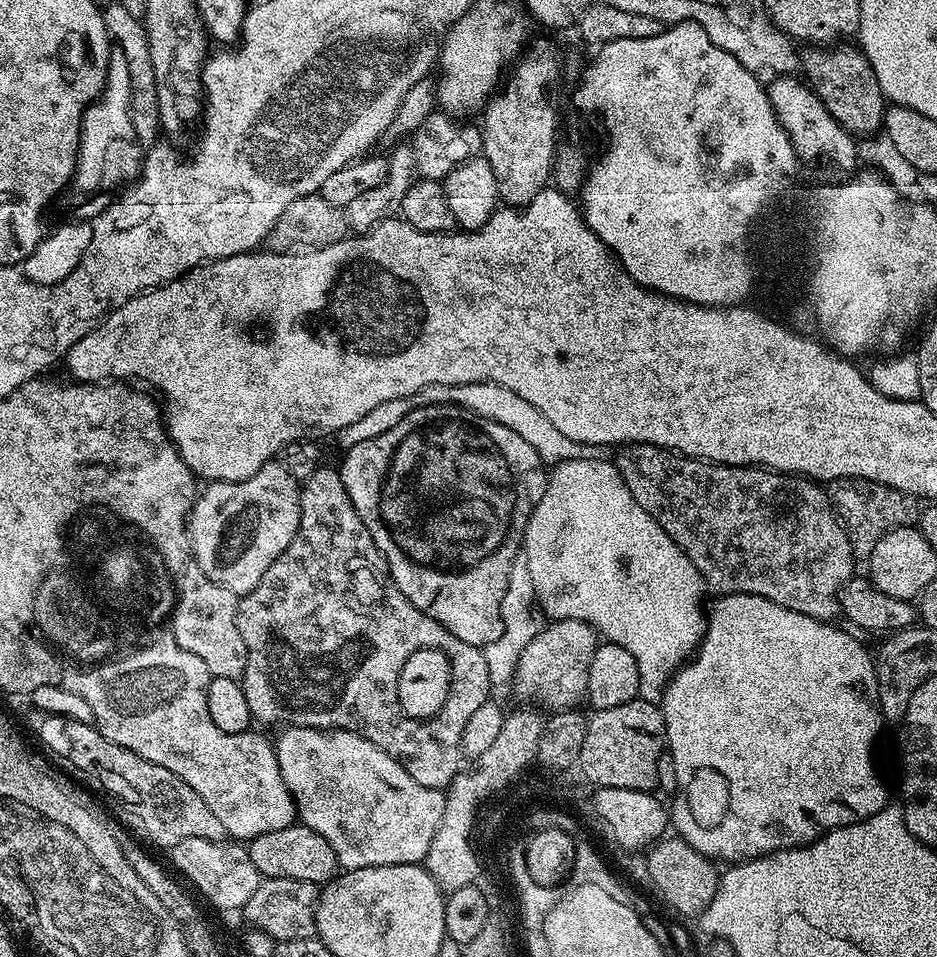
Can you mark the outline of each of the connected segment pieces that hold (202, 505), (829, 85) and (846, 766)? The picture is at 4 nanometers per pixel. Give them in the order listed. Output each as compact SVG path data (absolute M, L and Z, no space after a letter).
M282 462L263 464L254 474L250 474L250 478L238 482L213 480L205 483L199 489L196 503L192 506L186 525L190 533L190 556L195 564L200 567L202 574L206 574L206 578L210 578L210 582L218 582L218 586L233 592L237 598L245 596L250 590L254 590L254 586L258 586L258 582L262 582L262 574L266 574L266 570L270 570L270 566L274 566L276 559L284 553L286 546L290 546L290 542L294 542L294 534L300 525L300 490L301 485L292 477L290 470L286 470L286 466Z
M844 42L835 50L805 51L802 56L802 72L811 91L819 96L826 110L830 110L830 114L853 137L861 138L871 132L881 131L886 101L882 86L878 86L874 66L870 66L859 47L851 48L850 45L851 43Z
M743 592L721 596L715 602L717 604L713 608L711 605L706 616L700 647L687 663L677 668L668 683L668 689L664 691L662 701L666 750L674 758L674 770L678 774L676 790L670 803L670 824L673 829L676 827L675 835L699 849L713 862L752 860L782 848L800 848L803 844L813 844L831 828L841 828L865 820L878 814L878 810L887 808L890 803L888 784L880 777L876 760L872 757L882 725L873 653L867 652L851 636L851 631L848 633L840 628L832 628L836 626L806 614L798 614L786 606L778 606L764 596L751 596Z

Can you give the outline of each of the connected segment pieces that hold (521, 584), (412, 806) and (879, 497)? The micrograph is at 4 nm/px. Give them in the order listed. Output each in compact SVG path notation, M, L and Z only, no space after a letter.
M518 554L514 558L514 562L508 570L506 594L500 599L500 623L502 625L500 636L495 642L487 641L483 647L486 670L490 670L490 682L494 686L513 683L518 658L522 658L522 650L526 650L526 646L530 646L530 642L534 642L534 638L542 627L542 613L536 602L534 581L530 579L530 570L526 566L526 558L522 554Z
M285 727L281 732L284 733L280 737L275 737L274 747L279 769L282 771L282 782L286 782L286 786L290 790L299 823L305 824L306 827L318 834L322 834L322 838L326 838L326 842L330 842L341 869L373 868L374 866L390 866L391 864L420 864L424 861L430 850L430 842L434 842L438 822L442 822L445 793L441 789L421 786L418 782L414 782L414 778L410 778L410 774L406 774L406 770L402 770L402 766L398 762L394 762L394 758L390 758L390 754L386 754L386 750L378 750L378 746L374 746L374 742L370 742L353 732L337 732L326 728L289 727Z
M845 478L831 481L826 491L836 515L840 517L840 522L850 538L852 551L857 557L871 556L874 546L878 546L878 542L890 530L910 528L920 523L921 501L902 490L894 490L882 482Z

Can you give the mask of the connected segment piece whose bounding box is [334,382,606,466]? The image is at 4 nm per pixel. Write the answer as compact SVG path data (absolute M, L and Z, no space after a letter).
M470 382L469 384L435 384L434 386L422 386L414 394L406 398L390 398L382 402L370 414L358 418L351 426L346 426L336 433L335 443L341 444L344 450L356 448L358 442L370 442L378 438L378 434L386 434L392 427L404 423L407 416L411 416L414 410L419 408L435 408L437 406L451 406L455 409L465 408L478 418L486 418L491 424L506 426L508 432L513 432L516 439L527 442L531 448L538 450L538 458L548 466L555 466L567 460L602 460L606 456L606 448L603 444L583 444L574 442L574 438L566 438L552 423L546 419L542 410L534 410L526 398L514 394L514 390L506 390L506 386L498 386L494 382Z

